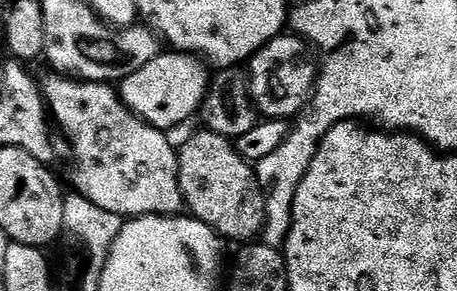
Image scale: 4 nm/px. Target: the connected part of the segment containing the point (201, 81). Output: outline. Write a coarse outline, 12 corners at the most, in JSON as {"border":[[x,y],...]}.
{"border":[[163,51],[120,82],[144,123],[169,133],[199,115],[212,79]]}

